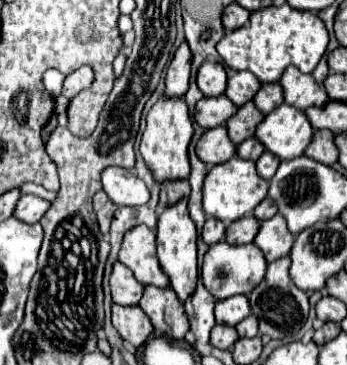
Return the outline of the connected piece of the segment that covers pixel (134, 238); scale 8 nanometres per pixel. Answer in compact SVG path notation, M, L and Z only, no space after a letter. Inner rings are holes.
M138 225L124 235L118 261L132 269L142 285L168 285L168 277L162 273L156 259L156 233L146 225Z

